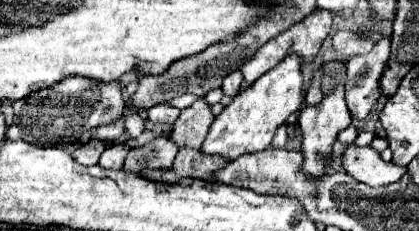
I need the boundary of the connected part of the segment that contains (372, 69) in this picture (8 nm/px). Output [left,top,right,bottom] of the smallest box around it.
[346,39,390,119]

